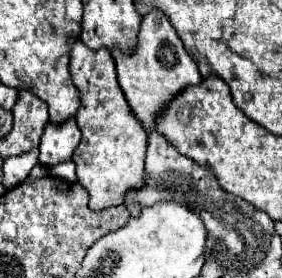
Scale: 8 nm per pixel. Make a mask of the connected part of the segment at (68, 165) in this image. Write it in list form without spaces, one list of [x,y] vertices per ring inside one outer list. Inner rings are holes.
[[[65,160],[55,166],[47,166],[47,174],[61,178],[65,182],[75,182],[75,164],[73,164],[73,160]]]

